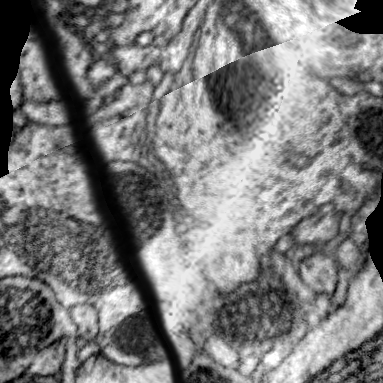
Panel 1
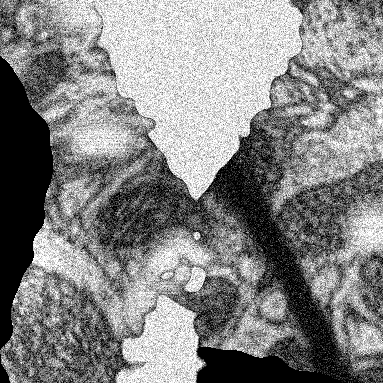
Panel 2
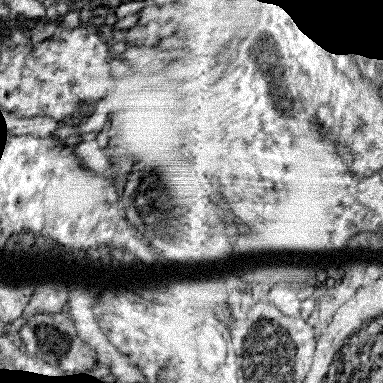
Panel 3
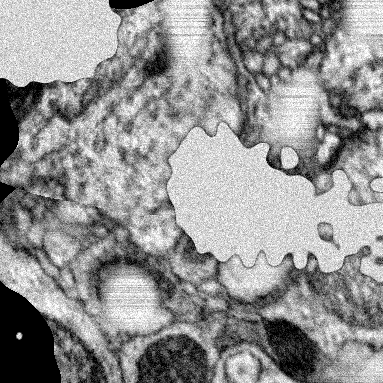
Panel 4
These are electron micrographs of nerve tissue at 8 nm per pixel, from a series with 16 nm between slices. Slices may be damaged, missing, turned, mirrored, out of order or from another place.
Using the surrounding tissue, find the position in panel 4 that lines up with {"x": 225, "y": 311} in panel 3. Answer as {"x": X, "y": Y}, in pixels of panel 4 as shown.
{"x": 228, "y": 337}

